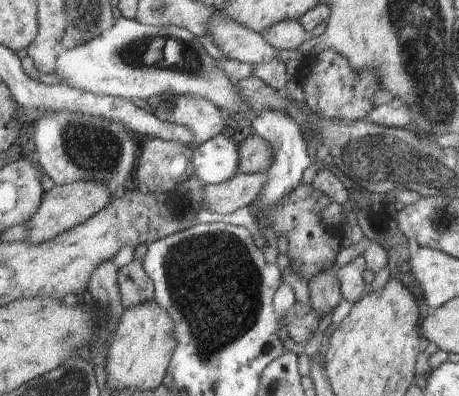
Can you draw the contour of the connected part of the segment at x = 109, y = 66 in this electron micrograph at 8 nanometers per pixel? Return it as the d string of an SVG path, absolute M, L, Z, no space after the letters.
M117 17L110 29L104 30L98 37L73 48L62 50L57 57L54 75L62 86L70 86L99 96L117 98L150 99L151 97L172 92L173 94L194 96L207 99L226 115L249 110L247 102L237 91L234 82L227 79L223 71L215 64L215 59L203 49L194 34L185 28L176 26L147 26L135 19Z

